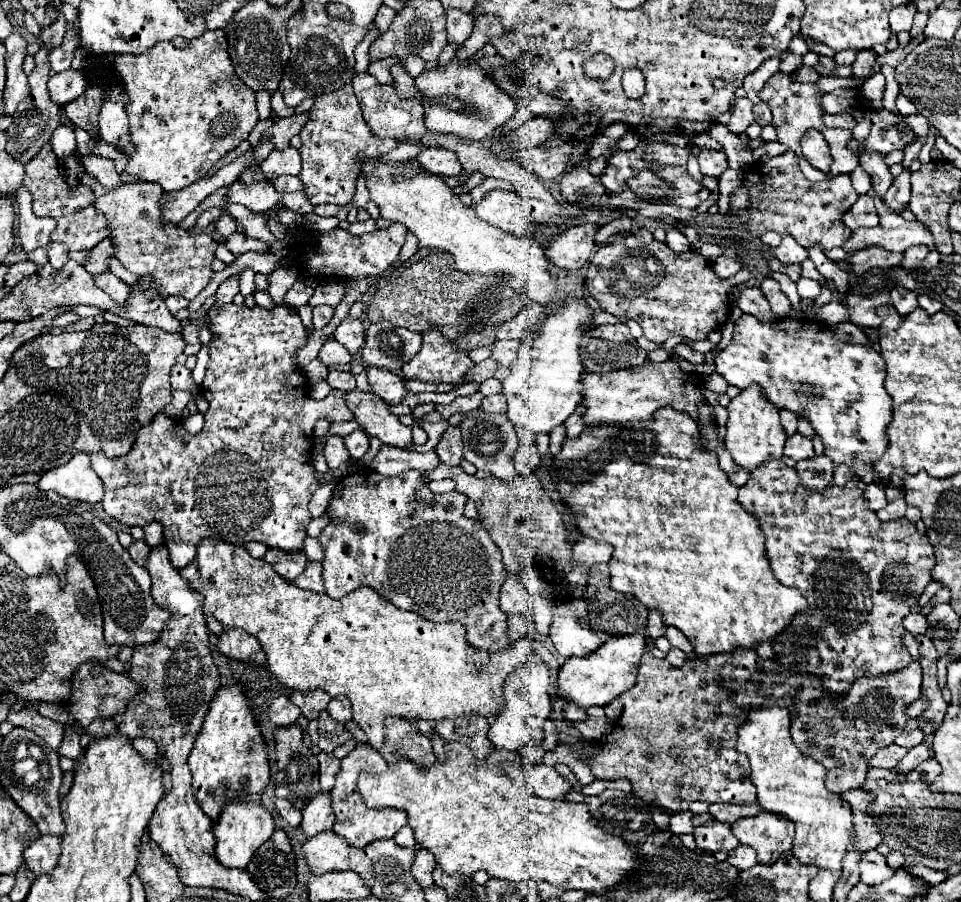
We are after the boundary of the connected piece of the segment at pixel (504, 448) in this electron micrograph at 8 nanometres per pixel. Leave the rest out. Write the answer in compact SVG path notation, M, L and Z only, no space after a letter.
M478 412L476 416L464 418L460 424L462 442L464 442L464 458L472 462L480 470L488 470L492 476L510 482L516 476L514 470L514 454L518 450L518 436L504 414Z

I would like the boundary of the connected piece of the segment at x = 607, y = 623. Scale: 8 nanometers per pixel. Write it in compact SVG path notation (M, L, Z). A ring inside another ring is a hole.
M594 564L588 574L588 586L586 586L588 606L590 606L590 624L592 630L606 630L614 634L626 634L636 632L646 626L648 610L644 604L636 602L636 598L628 594L616 594L616 590L610 588L610 570L608 564Z

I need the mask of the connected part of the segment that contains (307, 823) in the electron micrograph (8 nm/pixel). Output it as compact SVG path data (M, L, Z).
M316 794L304 808L302 808L302 824L306 836L316 836L324 830L334 826L334 812L330 806L330 794Z

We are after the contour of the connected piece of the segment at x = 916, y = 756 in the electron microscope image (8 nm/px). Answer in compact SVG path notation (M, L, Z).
M922 742L922 744L918 744L918 746L914 746L910 752L908 752L908 758L904 758L904 762L902 764L898 764L898 772L908 772L908 770L912 770L912 768L916 768L920 762L924 762L924 760L928 760L932 754L930 754L930 746L926 744L926 742Z

